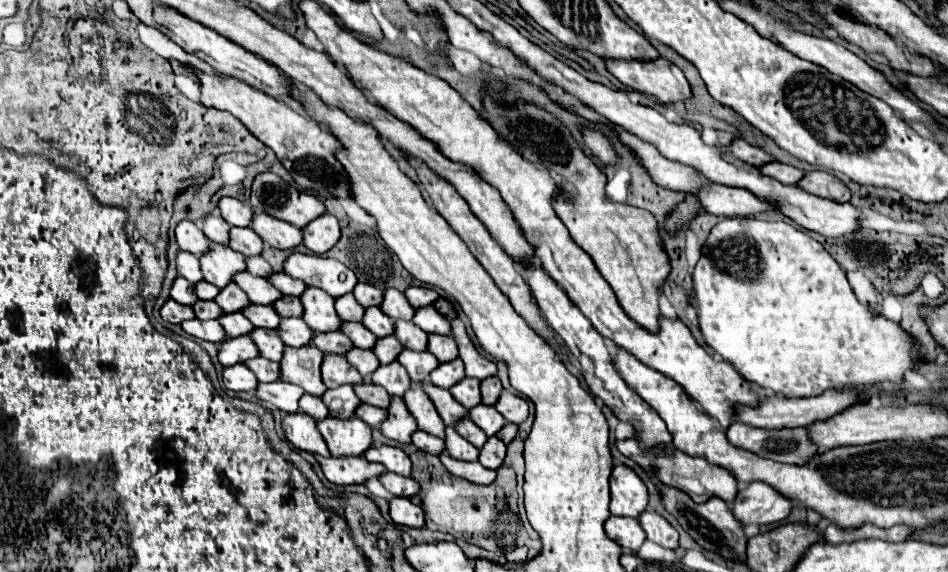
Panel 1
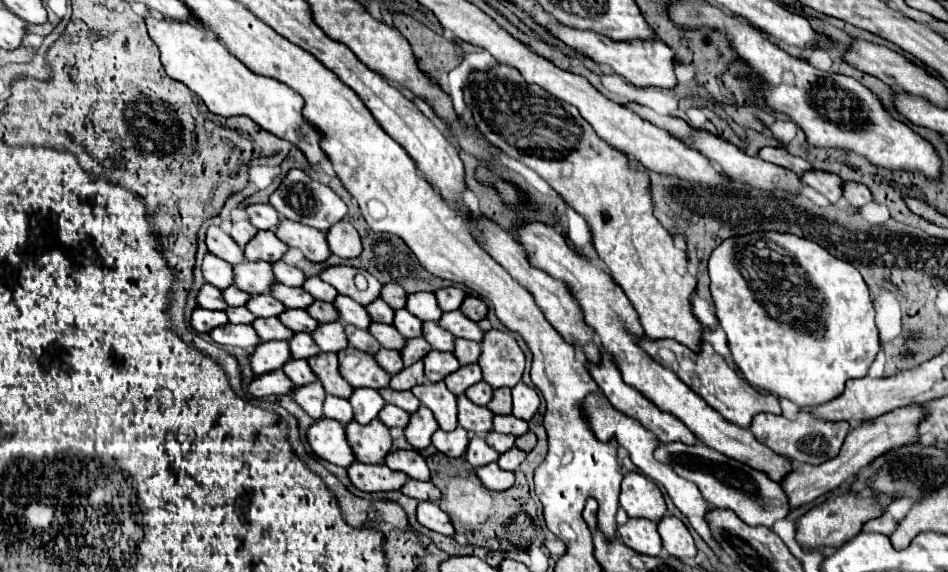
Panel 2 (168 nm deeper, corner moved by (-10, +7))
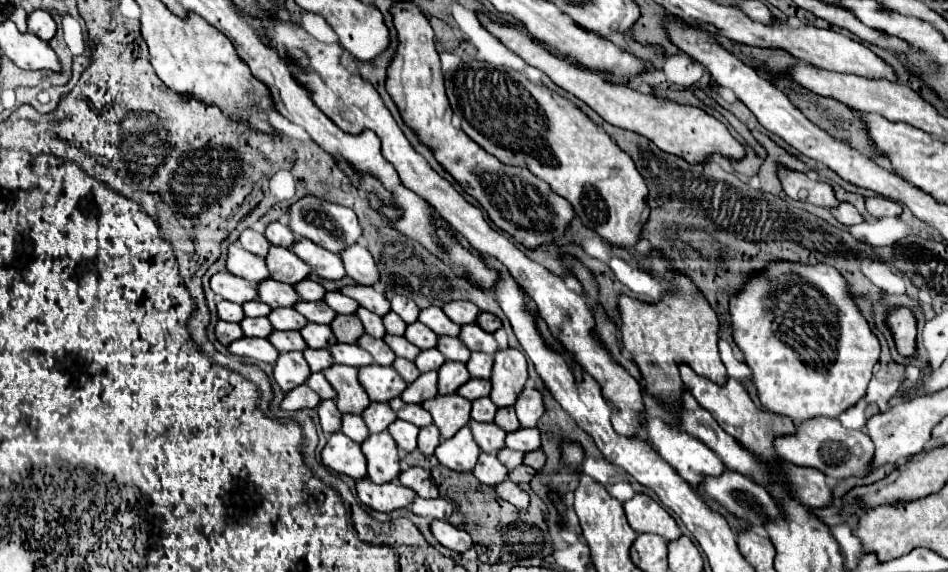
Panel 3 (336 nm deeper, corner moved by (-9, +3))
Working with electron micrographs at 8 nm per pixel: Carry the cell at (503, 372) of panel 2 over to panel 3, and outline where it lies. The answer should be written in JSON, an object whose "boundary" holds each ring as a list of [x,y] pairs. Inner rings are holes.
{"boundary":[[[507,347],[499,349],[495,355],[493,371],[491,371],[491,401],[497,407],[509,407],[515,403],[517,393],[521,393],[527,381],[527,365],[525,355],[519,349]]]}

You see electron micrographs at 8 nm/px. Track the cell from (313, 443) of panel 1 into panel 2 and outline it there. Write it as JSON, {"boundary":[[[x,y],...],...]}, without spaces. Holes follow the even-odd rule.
{"boundary":[[[320,419],[308,429],[308,441],[316,457],[334,463],[338,467],[348,467],[356,461],[348,441],[344,425],[334,419]]]}

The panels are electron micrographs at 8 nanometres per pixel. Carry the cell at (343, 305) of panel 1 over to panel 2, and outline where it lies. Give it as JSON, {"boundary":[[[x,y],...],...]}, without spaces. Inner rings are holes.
{"boundary":[[[376,299],[374,303],[366,305],[372,321],[376,323],[386,323],[386,325],[392,325],[394,323],[394,309],[390,309],[390,305],[386,305],[382,299]]]}

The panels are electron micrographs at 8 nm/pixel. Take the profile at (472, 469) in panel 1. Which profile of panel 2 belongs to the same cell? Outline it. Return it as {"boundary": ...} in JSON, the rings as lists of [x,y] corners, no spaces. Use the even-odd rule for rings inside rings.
{"boundary":[[[496,463],[480,467],[480,469],[476,469],[476,473],[478,473],[480,481],[492,491],[506,491],[514,485],[514,473],[500,469]]]}

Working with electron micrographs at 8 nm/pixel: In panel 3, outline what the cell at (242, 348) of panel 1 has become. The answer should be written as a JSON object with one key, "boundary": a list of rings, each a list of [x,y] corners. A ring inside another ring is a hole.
{"boundary":[[[301,351],[279,353],[277,363],[273,367],[273,379],[277,381],[277,385],[283,391],[291,389],[293,385],[305,383],[309,373],[311,373],[311,369],[309,369],[309,365],[305,365],[305,359],[303,359]]]}

